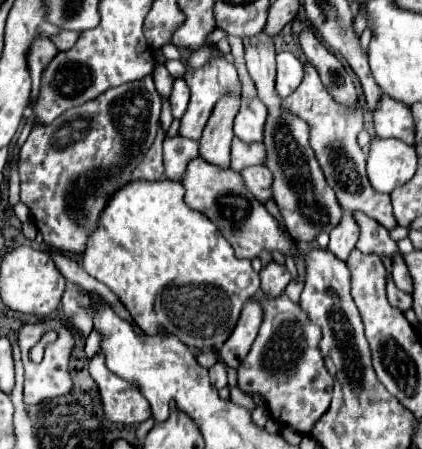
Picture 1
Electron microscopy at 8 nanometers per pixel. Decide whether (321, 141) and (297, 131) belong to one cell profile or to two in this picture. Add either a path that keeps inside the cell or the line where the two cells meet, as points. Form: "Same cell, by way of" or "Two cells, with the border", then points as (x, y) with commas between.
Two cells, with the border (283, 99), (283, 107), (296, 114), (296, 116), (303, 118), (310, 127), (309, 141), (327, 181)

